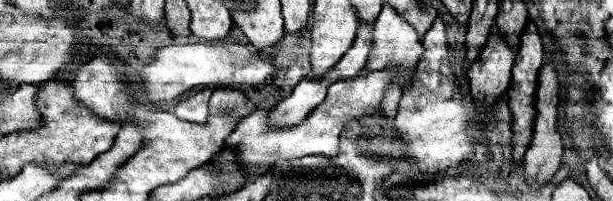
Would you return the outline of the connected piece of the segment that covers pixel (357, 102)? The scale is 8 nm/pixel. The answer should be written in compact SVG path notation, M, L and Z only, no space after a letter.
M387 67L383 71L335 81L327 91L325 101L317 105L299 125L291 125L291 127L275 127L271 125L269 109L255 109L247 117L239 119L235 131L227 137L223 151L227 149L235 155L235 159L239 161L239 171L247 181L255 181L261 171L269 169L275 161L281 159L289 161L305 155L335 157L339 153L339 135L345 129L345 125L353 119L361 119L377 113L381 109L381 101L389 85L397 85L401 91L407 91L411 89L413 79L415 73L407 71L405 67Z

